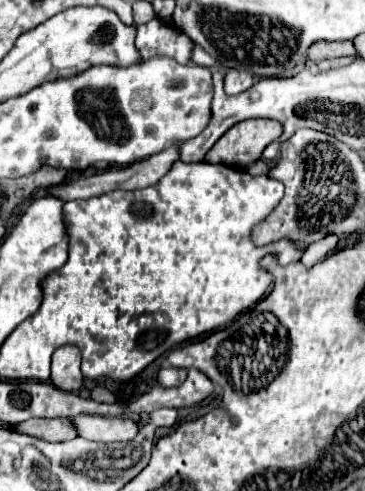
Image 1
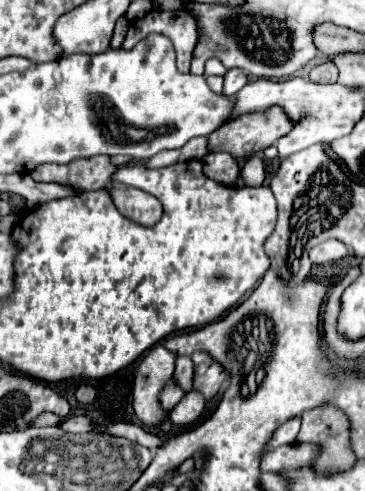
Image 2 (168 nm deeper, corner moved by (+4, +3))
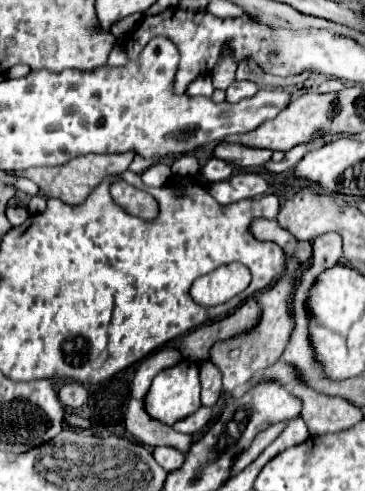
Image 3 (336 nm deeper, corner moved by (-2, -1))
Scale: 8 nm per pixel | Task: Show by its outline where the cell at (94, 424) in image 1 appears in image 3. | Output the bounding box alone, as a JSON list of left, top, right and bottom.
[152,446,184,472]

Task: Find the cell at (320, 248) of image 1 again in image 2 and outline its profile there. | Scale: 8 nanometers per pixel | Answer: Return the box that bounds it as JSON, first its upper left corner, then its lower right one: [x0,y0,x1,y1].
[310,240,348,264]

